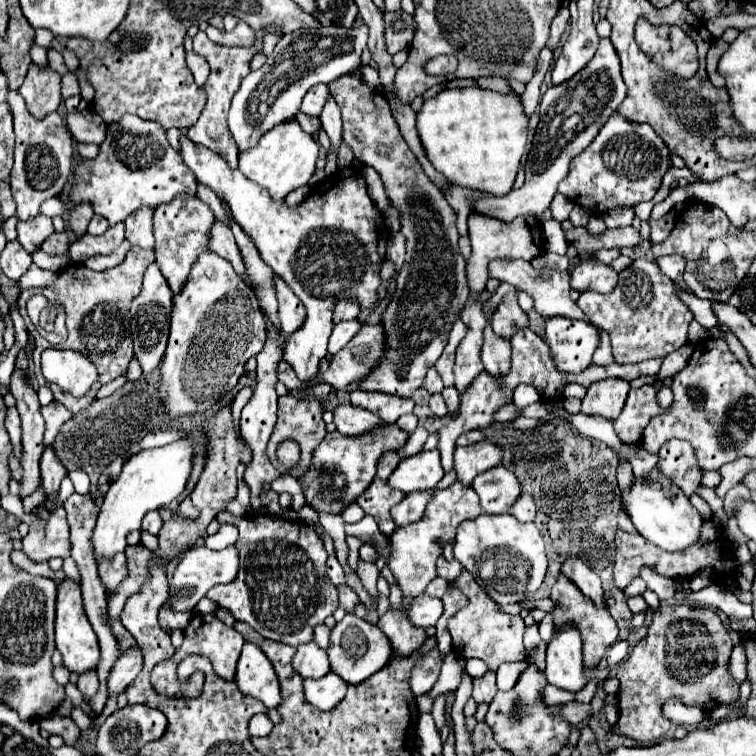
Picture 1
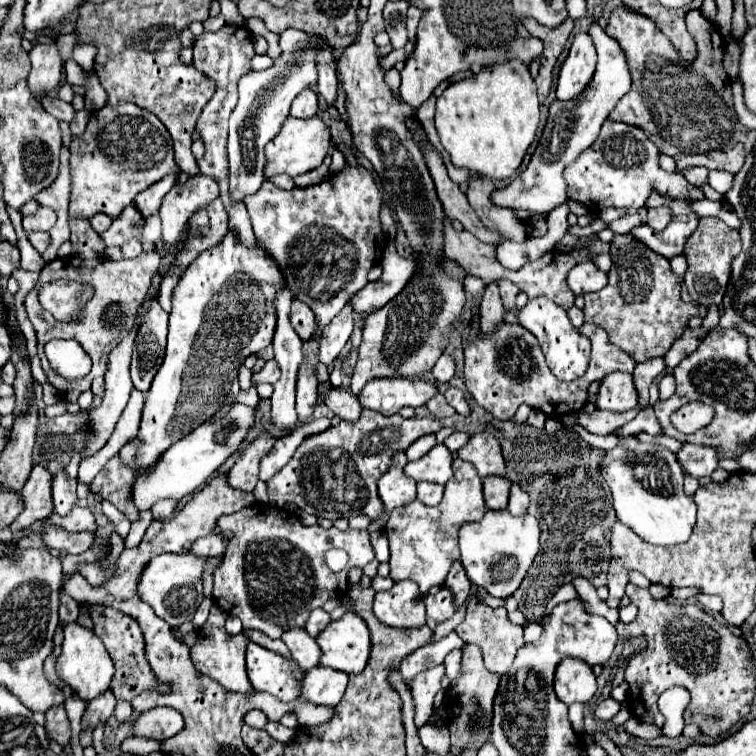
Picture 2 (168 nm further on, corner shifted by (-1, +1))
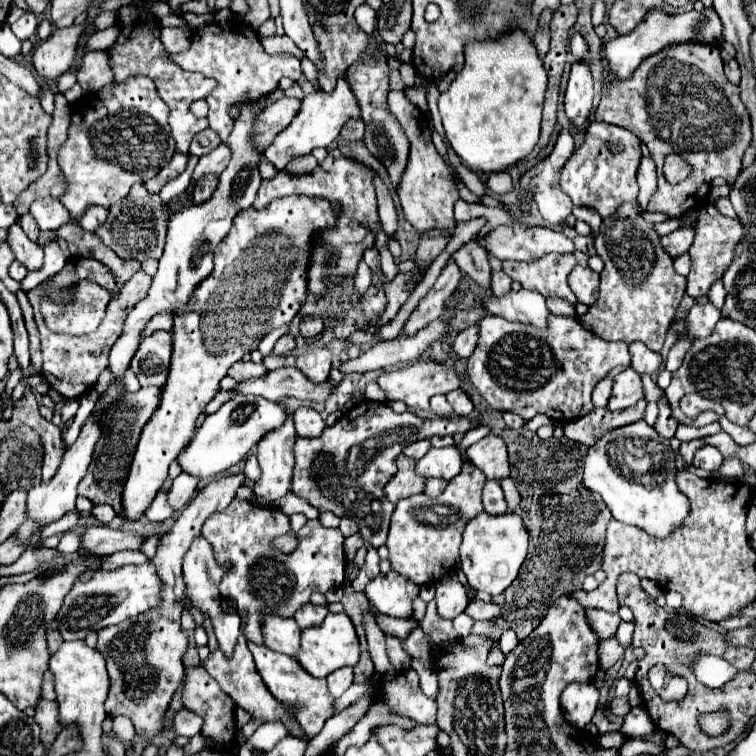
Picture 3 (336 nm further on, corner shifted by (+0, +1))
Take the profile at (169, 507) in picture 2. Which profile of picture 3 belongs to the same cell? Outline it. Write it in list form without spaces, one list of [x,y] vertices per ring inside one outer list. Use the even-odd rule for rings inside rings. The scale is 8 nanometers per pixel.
[[[182,472],[178,478],[174,478],[174,484],[170,488],[168,494],[168,502],[174,510],[180,510],[182,506],[186,506],[190,502],[190,498],[194,496],[194,492],[198,490],[200,480],[196,480],[196,476],[188,476],[186,472]]]

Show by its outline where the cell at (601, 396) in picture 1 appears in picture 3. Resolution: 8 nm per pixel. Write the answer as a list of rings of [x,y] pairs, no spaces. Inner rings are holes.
[[[628,368],[628,370],[624,370],[622,374],[618,374],[614,378],[614,388],[612,388],[612,396],[610,396],[608,408],[612,412],[624,410],[624,408],[634,406],[642,398],[644,398],[644,390],[642,390],[640,374],[634,372],[632,368]]]

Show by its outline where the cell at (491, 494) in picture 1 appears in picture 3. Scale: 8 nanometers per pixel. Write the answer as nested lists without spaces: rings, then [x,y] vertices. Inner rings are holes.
[[[488,480],[484,486],[484,510],[488,514],[506,514],[508,512],[500,482],[496,482],[496,480]]]

